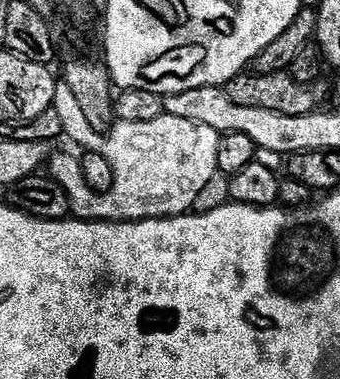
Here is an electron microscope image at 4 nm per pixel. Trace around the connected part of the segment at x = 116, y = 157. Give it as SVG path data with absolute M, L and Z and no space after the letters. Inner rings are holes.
M162 112L158 119L142 123L122 122L120 120L108 127L99 146L99 153L111 164L114 172L121 172L133 162L133 214L132 221L142 222L144 218L176 218L179 214L190 213L196 198L210 189L213 177L218 177L217 157L222 135L207 124L195 124L195 120L183 120Z

